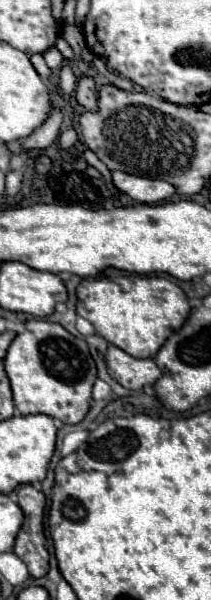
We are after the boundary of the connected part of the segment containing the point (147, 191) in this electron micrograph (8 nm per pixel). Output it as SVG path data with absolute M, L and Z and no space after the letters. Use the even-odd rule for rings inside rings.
M121 170L113 172L113 184L129 194L133 200L143 204L155 204L161 200L169 200L175 194L175 186L165 180L153 180L153 178L141 178L133 176Z

